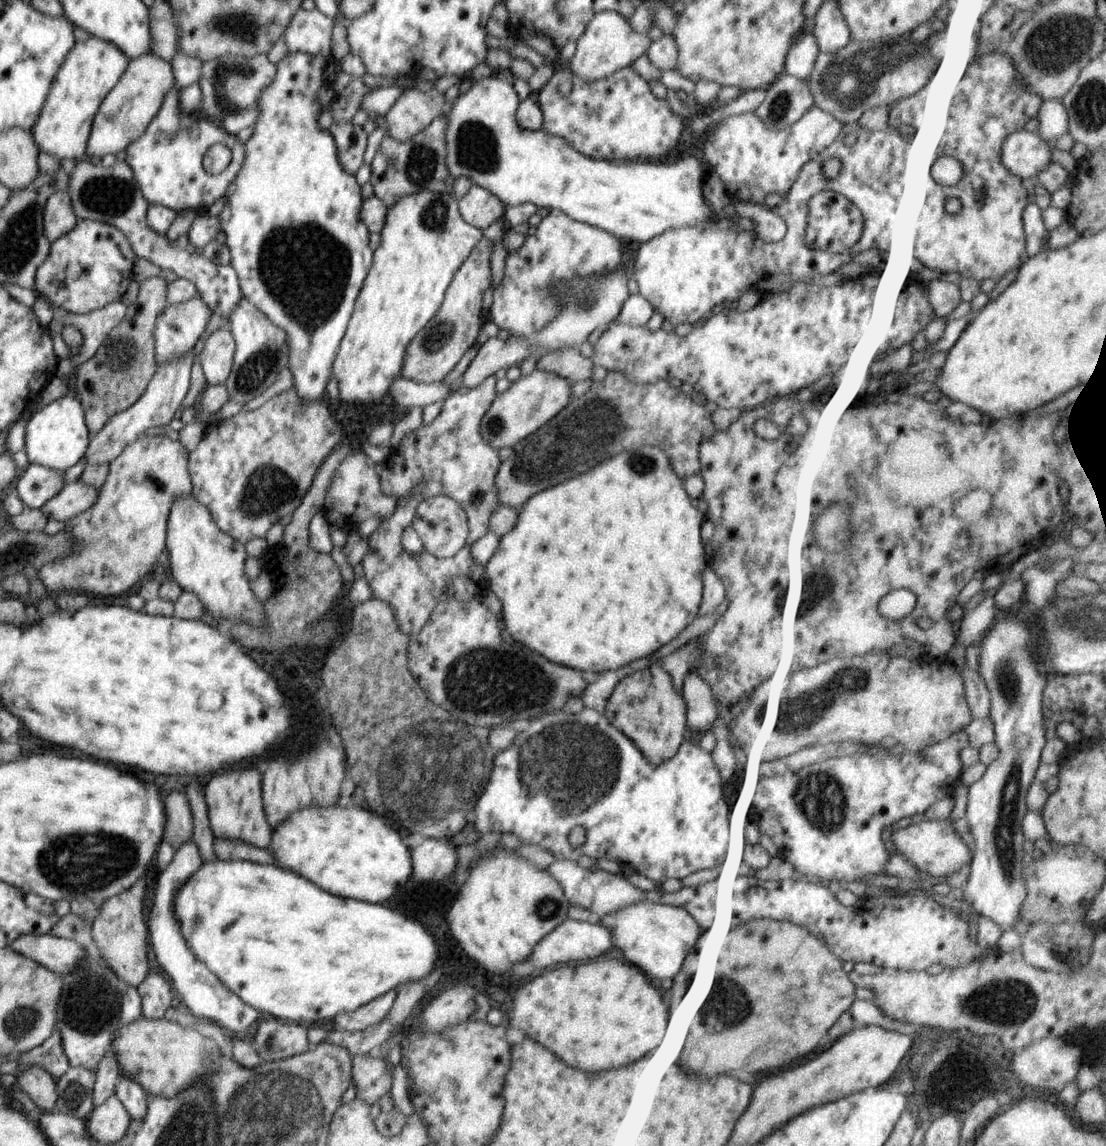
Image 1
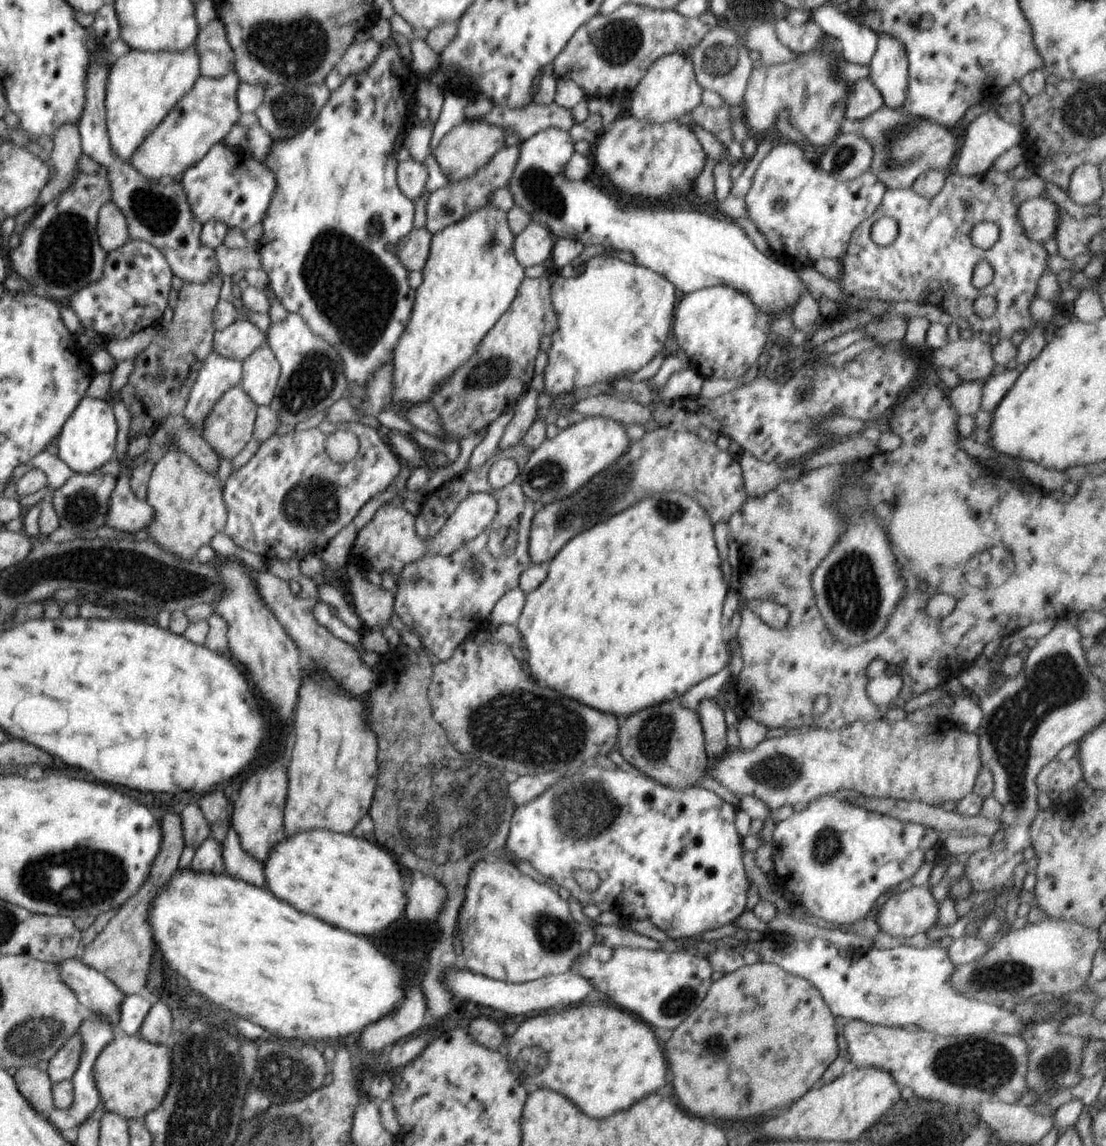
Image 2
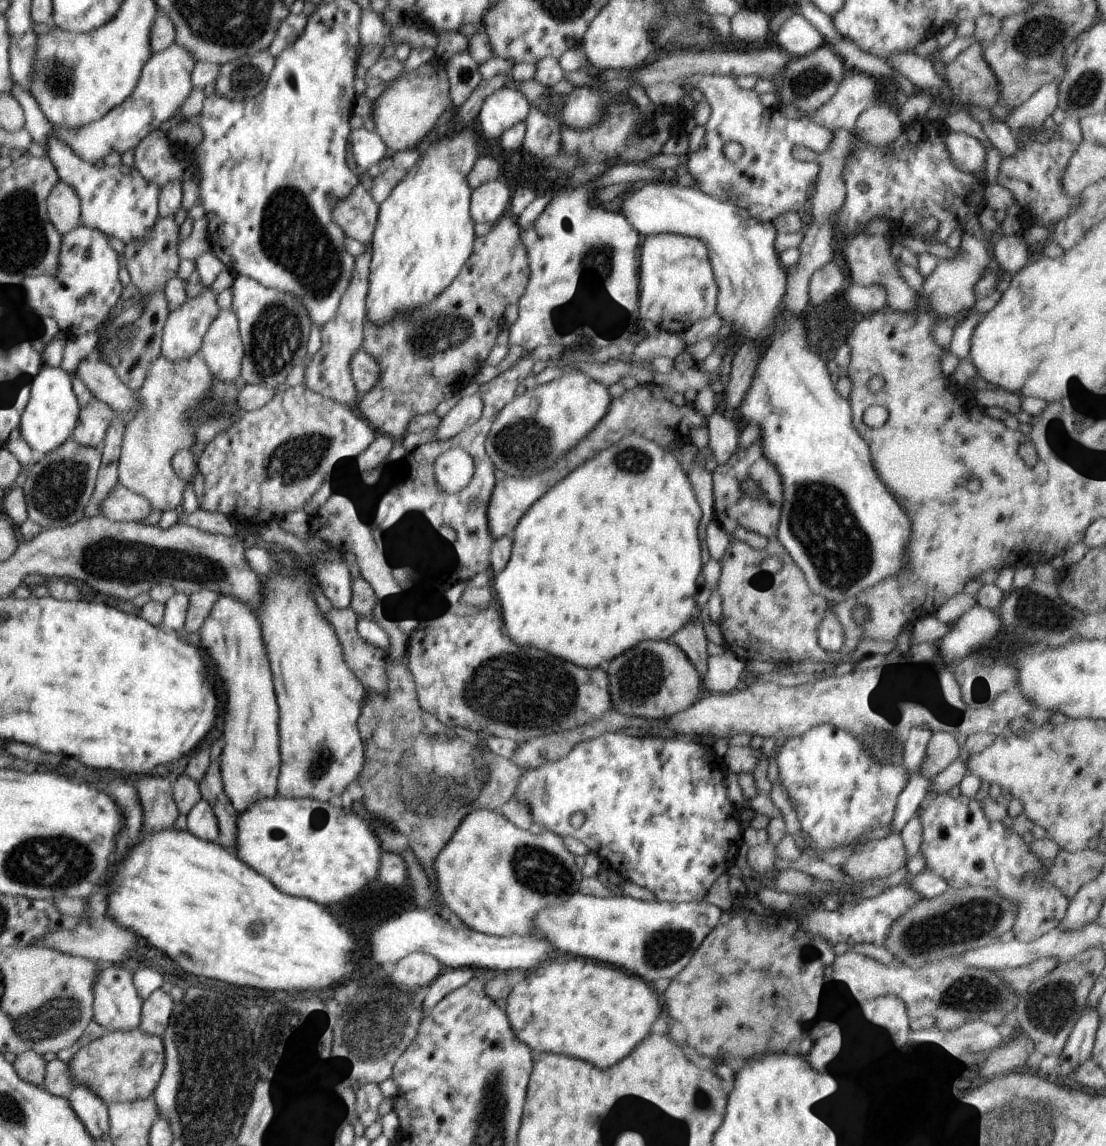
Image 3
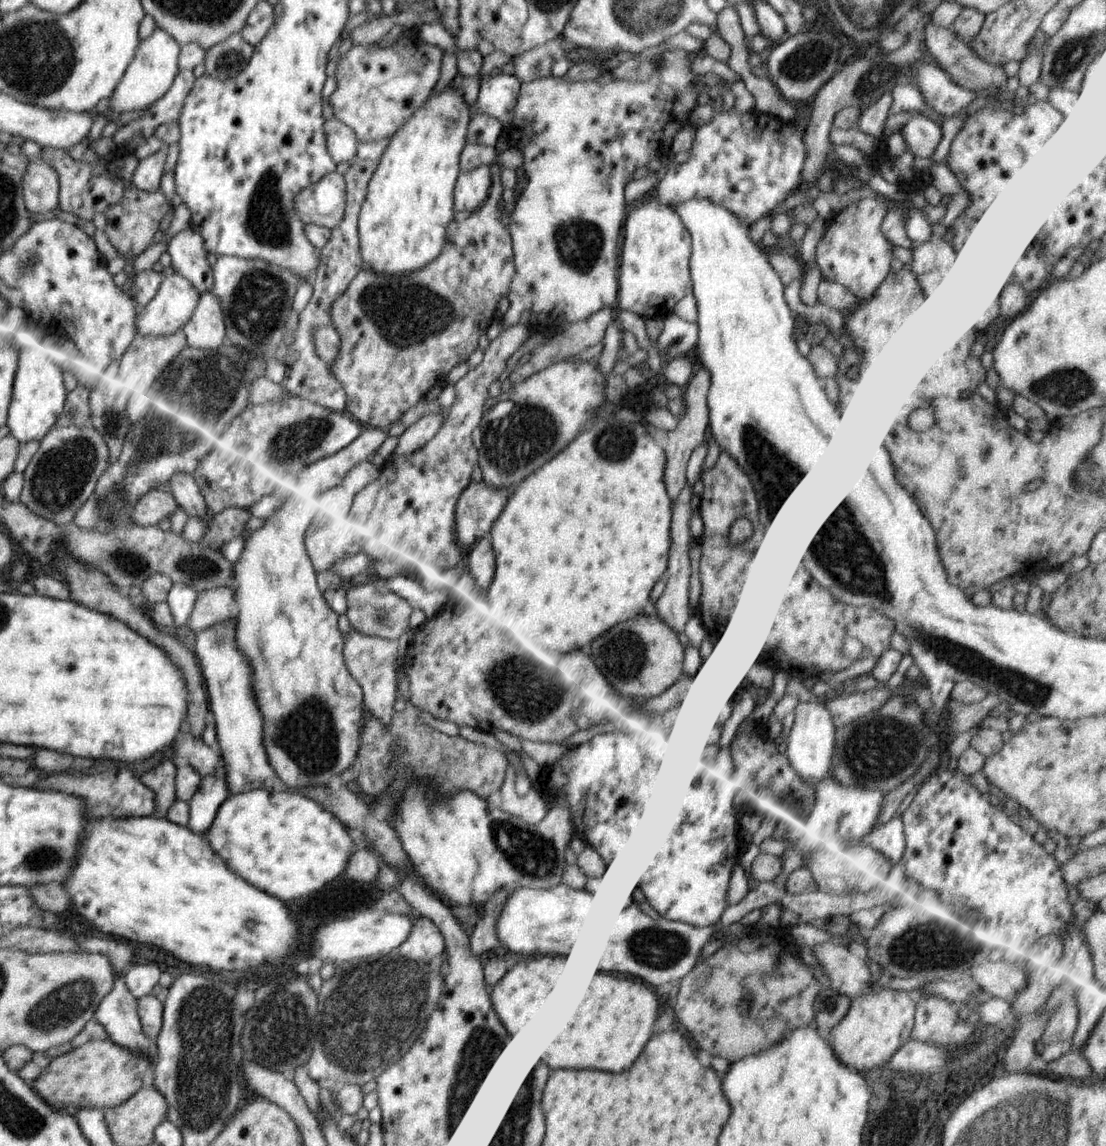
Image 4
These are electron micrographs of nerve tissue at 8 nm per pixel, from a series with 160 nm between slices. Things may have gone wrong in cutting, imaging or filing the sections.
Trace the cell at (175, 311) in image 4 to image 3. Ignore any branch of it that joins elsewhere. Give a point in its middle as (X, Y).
(184, 332)

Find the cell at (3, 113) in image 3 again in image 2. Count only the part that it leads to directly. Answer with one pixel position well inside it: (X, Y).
(68, 147)

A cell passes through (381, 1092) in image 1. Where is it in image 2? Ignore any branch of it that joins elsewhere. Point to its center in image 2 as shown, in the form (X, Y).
(368, 1134)

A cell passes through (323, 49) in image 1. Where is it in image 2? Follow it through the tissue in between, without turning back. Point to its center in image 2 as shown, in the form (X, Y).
(358, 57)

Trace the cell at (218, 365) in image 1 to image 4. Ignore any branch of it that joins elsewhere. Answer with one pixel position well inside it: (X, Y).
(206, 330)

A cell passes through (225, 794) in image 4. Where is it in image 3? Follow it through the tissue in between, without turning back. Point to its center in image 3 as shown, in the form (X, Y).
(201, 821)

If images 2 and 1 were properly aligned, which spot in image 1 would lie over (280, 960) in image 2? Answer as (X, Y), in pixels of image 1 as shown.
(267, 931)

